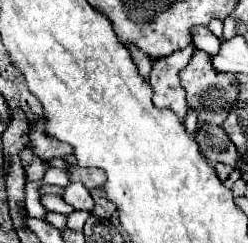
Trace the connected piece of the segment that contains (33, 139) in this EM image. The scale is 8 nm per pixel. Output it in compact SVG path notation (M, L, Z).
M39 125L31 127L31 131L29 131L29 147L43 161L49 161L53 157L63 157L63 155L71 153L71 147L67 147L67 143L61 143L59 139L51 139L49 135L45 135L39 129Z

